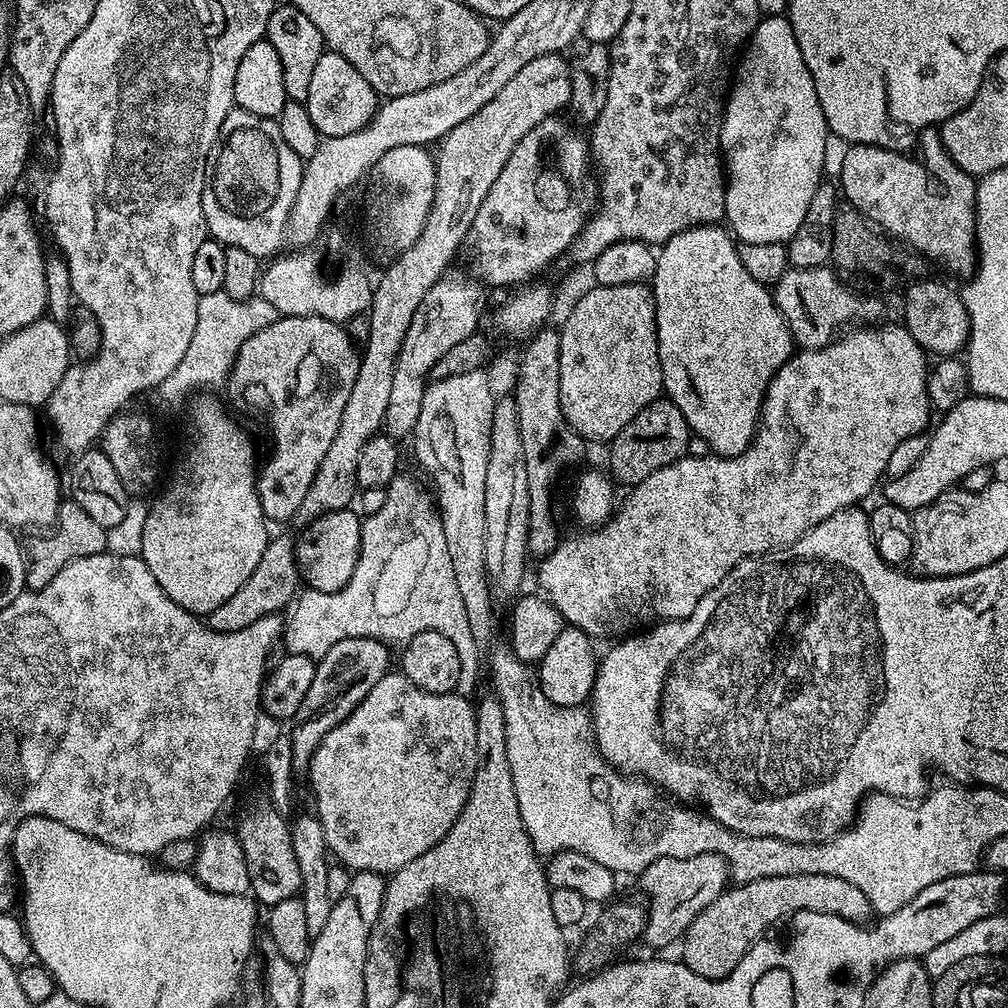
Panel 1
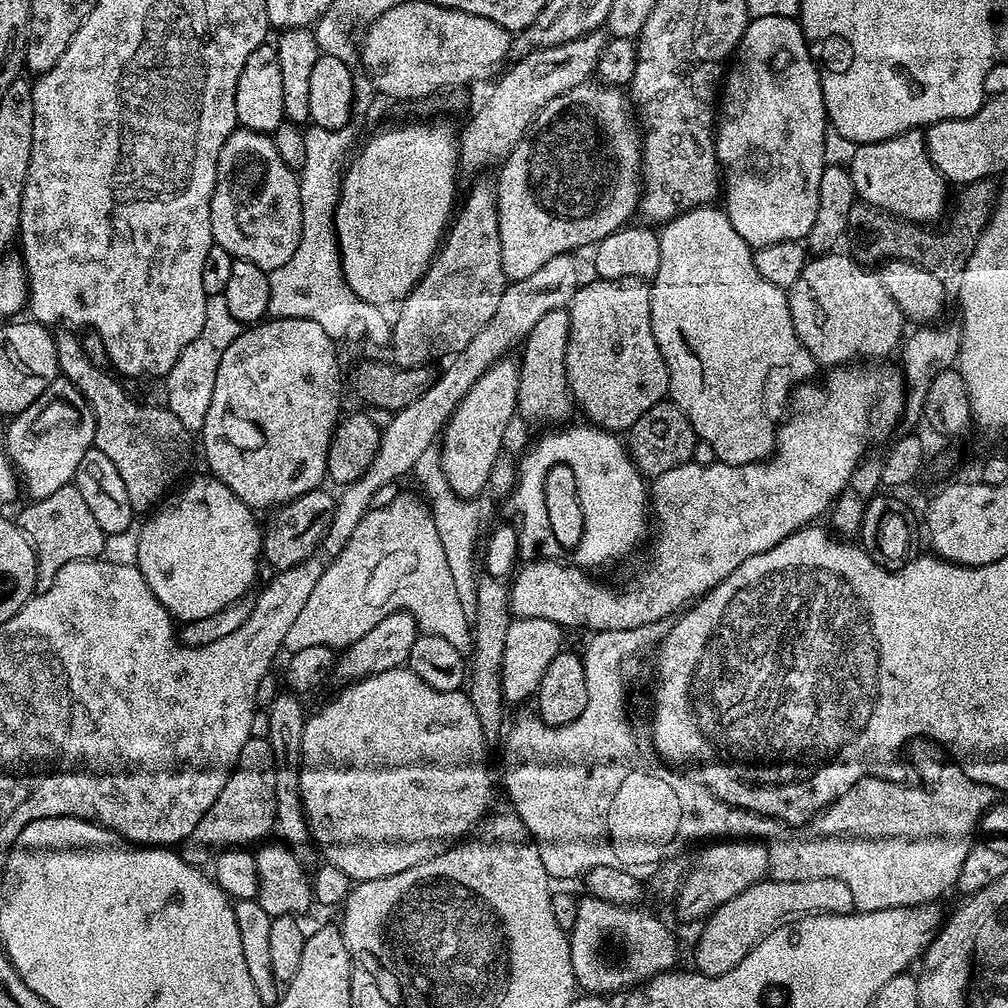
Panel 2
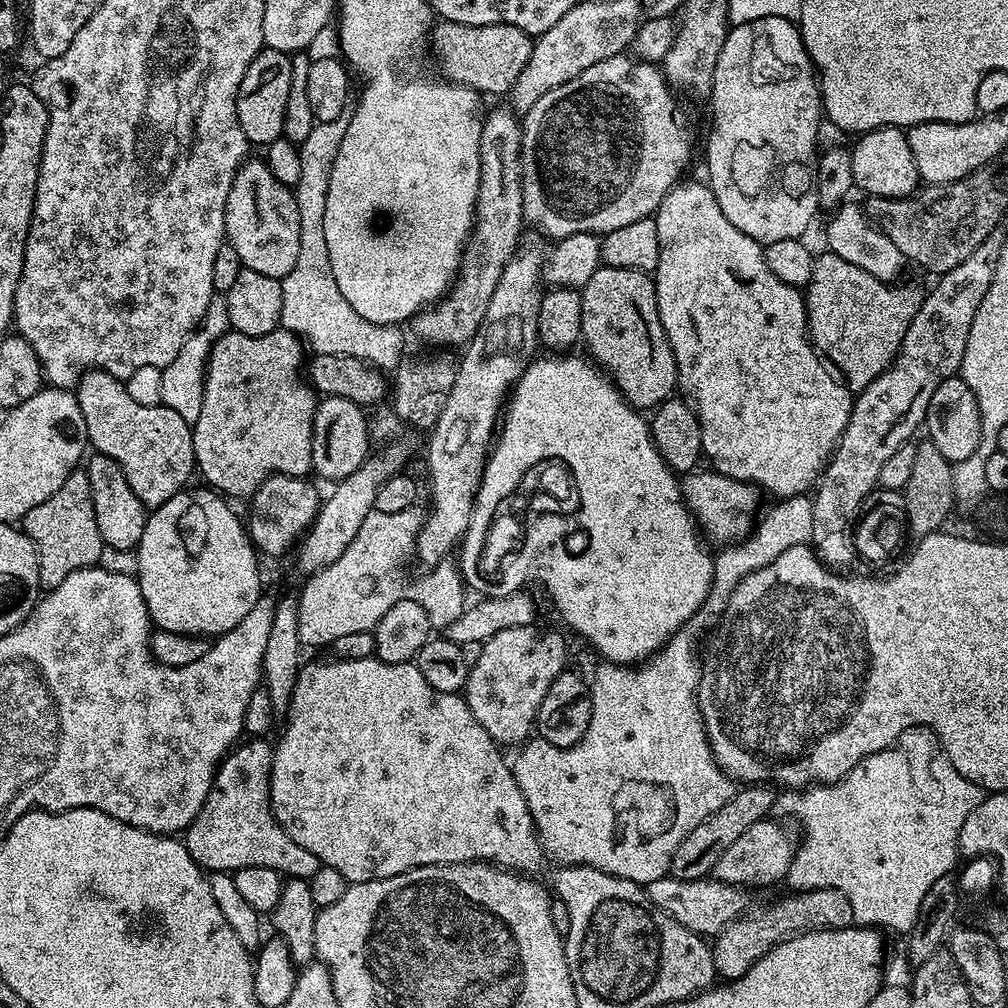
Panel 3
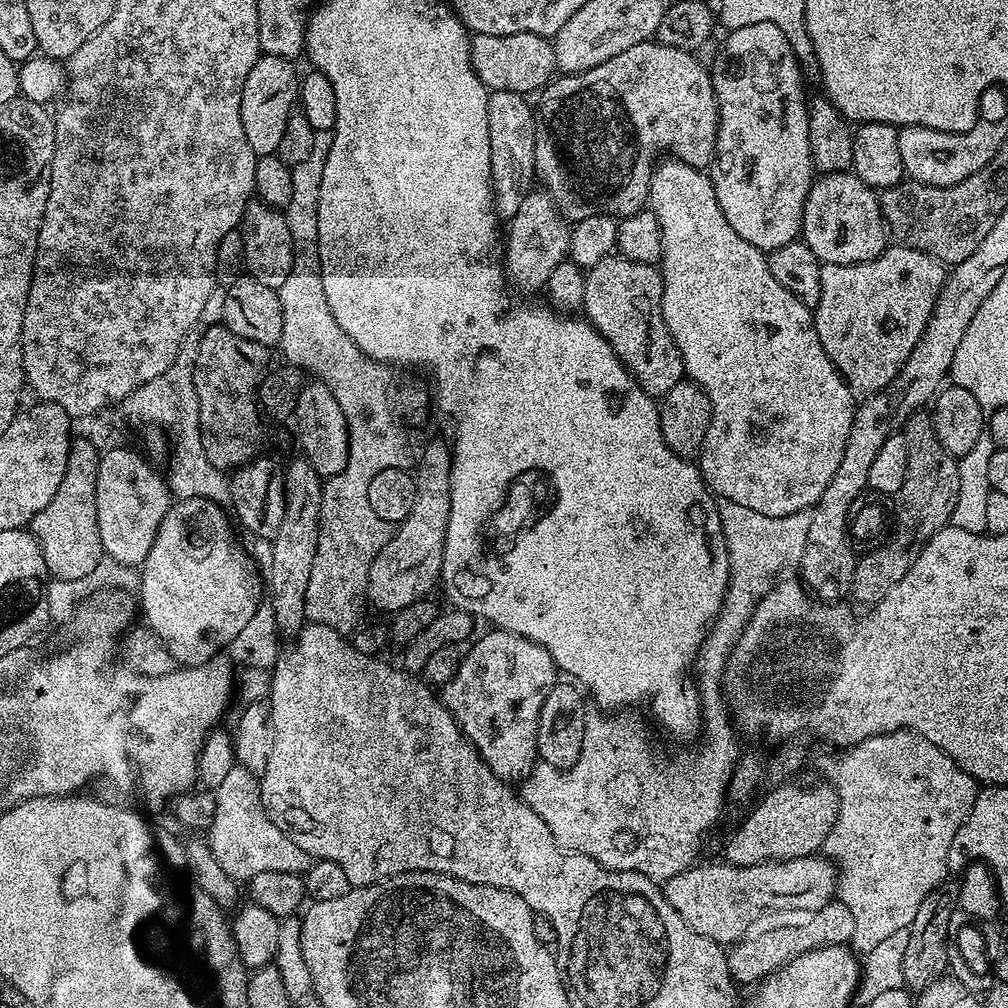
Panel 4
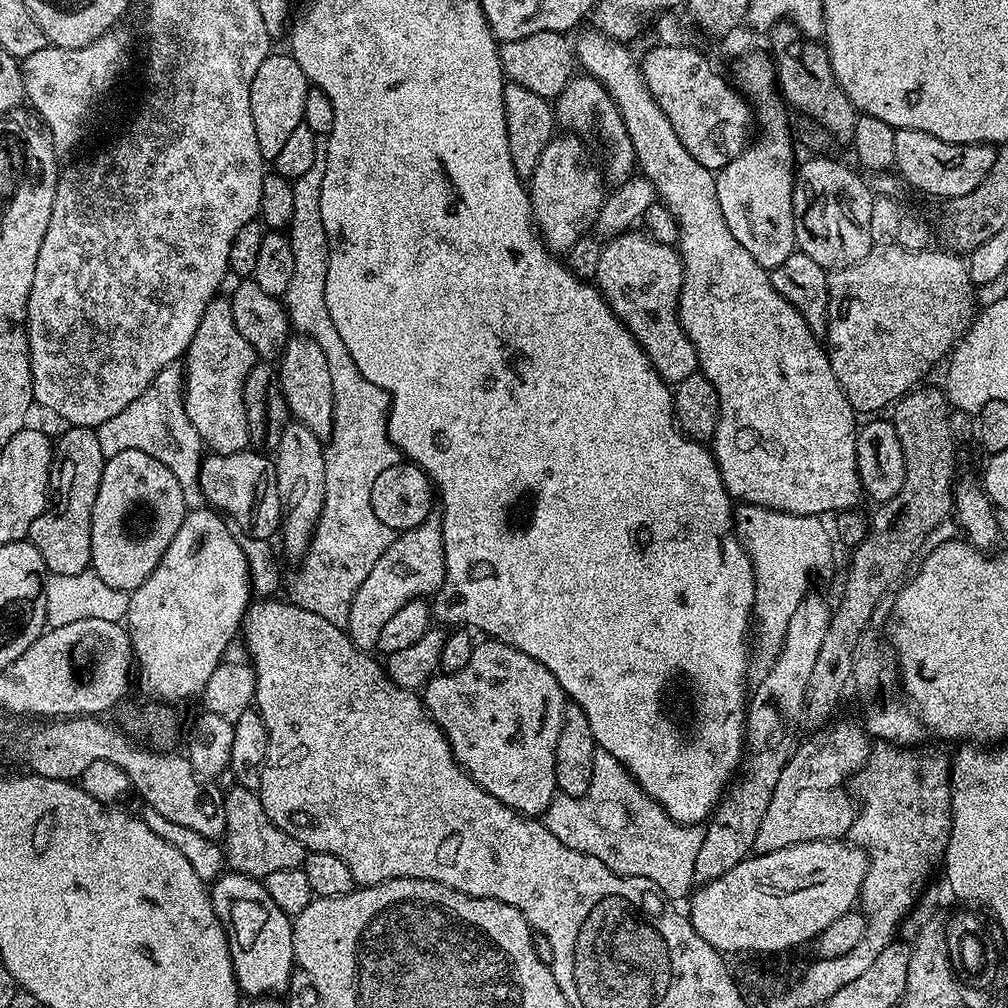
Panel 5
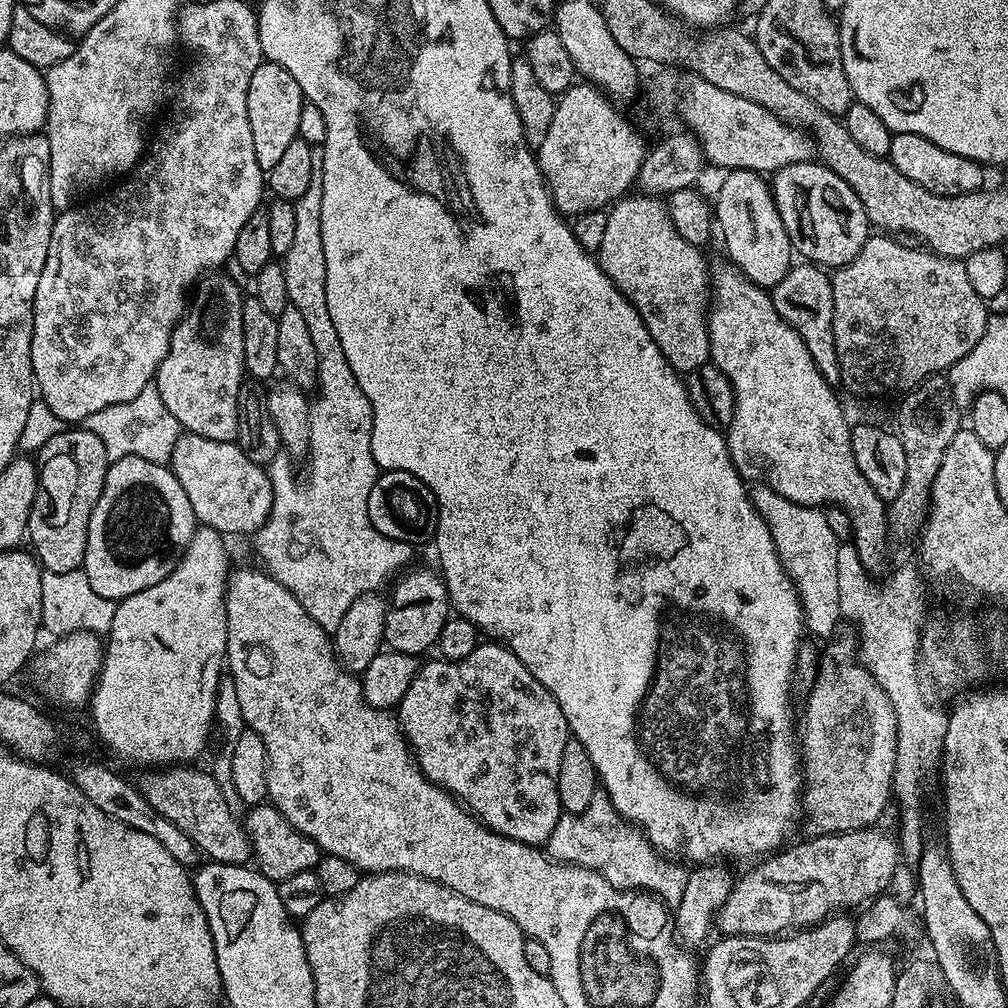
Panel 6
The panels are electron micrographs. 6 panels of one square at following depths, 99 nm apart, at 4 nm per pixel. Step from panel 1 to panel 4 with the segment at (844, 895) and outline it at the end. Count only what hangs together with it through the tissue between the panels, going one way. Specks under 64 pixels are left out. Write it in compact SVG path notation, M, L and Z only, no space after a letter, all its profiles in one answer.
M833 898L829 904L801 920L804 920L801 924L788 924L785 928L772 928L769 932L757 931L745 939L737 940L727 949L730 974L737 985L759 985L783 964L790 963L794 957L801 956L804 952L844 944L850 932L848 911L839 898Z

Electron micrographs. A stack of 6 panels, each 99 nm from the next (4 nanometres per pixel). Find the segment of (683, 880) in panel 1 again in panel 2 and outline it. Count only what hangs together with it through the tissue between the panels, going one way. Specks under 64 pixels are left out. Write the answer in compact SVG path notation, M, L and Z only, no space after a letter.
M725 839L709 843L705 848L708 849L697 860L695 858L674 899L676 912L684 920L703 921L718 906L730 902L730 898L768 876L768 850L755 840Z

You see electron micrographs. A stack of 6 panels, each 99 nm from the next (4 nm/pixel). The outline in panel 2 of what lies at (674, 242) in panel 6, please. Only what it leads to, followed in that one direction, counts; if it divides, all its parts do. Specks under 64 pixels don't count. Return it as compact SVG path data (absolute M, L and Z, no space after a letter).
M592 278L592 281L581 283L573 294L572 302L568 308L570 314L570 338L566 346L566 378L568 379L568 389L572 392L572 398L577 409L585 412L587 419L597 428L603 428L606 432L613 434L627 433L628 429L650 410L650 406L659 404L661 400L668 396L668 367L658 350L658 342L654 342L654 330L650 322L650 302L652 301L652 289L649 281L638 278L614 278L613 280L601 280Z

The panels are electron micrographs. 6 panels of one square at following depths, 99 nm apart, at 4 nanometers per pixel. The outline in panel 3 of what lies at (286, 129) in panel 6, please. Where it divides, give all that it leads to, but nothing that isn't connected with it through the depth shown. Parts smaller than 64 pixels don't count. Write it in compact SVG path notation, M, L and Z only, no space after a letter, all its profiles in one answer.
M263 47L250 62L236 95L238 122L249 145L267 146L283 137L282 122L286 114L286 98L290 98L291 77L292 56L289 53Z

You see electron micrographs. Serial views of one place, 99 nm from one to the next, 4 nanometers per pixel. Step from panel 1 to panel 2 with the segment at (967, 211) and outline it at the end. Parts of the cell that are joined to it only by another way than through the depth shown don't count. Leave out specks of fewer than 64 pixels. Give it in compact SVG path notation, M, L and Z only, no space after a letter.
M913 130L882 142L861 144L855 151L856 153L853 154L852 161L847 161L846 167L850 178L854 182L854 190L857 197L863 203L872 204L875 208L881 208L883 212L890 212L892 215L900 216L904 220L912 220L915 224L931 225L945 215L946 209L950 204L950 196L948 200L950 184L949 181L945 180L943 174L930 162L928 151L924 149L923 131Z

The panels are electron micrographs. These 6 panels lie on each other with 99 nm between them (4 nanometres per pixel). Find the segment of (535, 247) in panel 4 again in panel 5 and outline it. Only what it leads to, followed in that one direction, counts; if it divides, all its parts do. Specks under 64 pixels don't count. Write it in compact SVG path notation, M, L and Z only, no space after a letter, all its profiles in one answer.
M576 134L553 135L546 150L542 150L542 158L538 158L538 166L534 166L534 174L527 185L536 230L553 254L566 254L580 236L589 235L598 218L598 210L604 205L605 177L599 167L588 165L580 140Z

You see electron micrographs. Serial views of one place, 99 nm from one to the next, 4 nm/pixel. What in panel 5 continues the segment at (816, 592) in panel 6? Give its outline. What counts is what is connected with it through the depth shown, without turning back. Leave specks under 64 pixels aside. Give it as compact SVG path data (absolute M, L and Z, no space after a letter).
M740 502L735 505L732 523L737 536L742 538L745 552L752 559L756 579L754 616L764 627L762 636L771 650L779 649L790 618L794 618L794 610L798 610L804 597L809 595L812 572L826 567L832 560L833 537L830 532L828 537L824 522L818 516L779 512L757 504Z

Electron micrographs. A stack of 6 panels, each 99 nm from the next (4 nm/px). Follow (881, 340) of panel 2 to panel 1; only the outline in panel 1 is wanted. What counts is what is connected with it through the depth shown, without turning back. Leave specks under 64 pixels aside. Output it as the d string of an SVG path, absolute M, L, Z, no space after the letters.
M789 266L786 274L782 274L782 278L778 278L774 285L774 295L778 310L792 332L793 341L804 350L826 347L836 339L841 330L857 322L876 322L881 319L880 304L872 300L876 298L860 300L861 293L845 284L828 266L823 268Z

